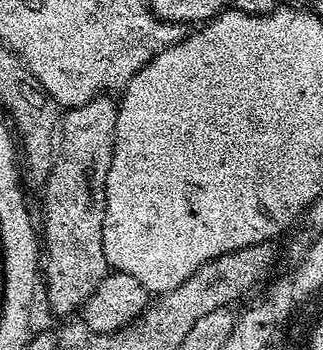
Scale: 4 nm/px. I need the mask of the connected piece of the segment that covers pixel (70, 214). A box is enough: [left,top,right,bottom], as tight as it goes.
[44,95,118,319]

